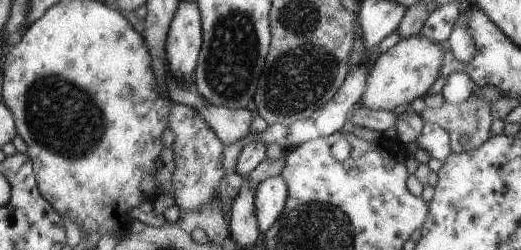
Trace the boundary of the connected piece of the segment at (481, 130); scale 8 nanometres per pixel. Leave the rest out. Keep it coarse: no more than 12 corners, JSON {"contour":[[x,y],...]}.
{"contour":[[472,94],[426,106],[423,123],[467,153],[492,136],[491,106]]}

